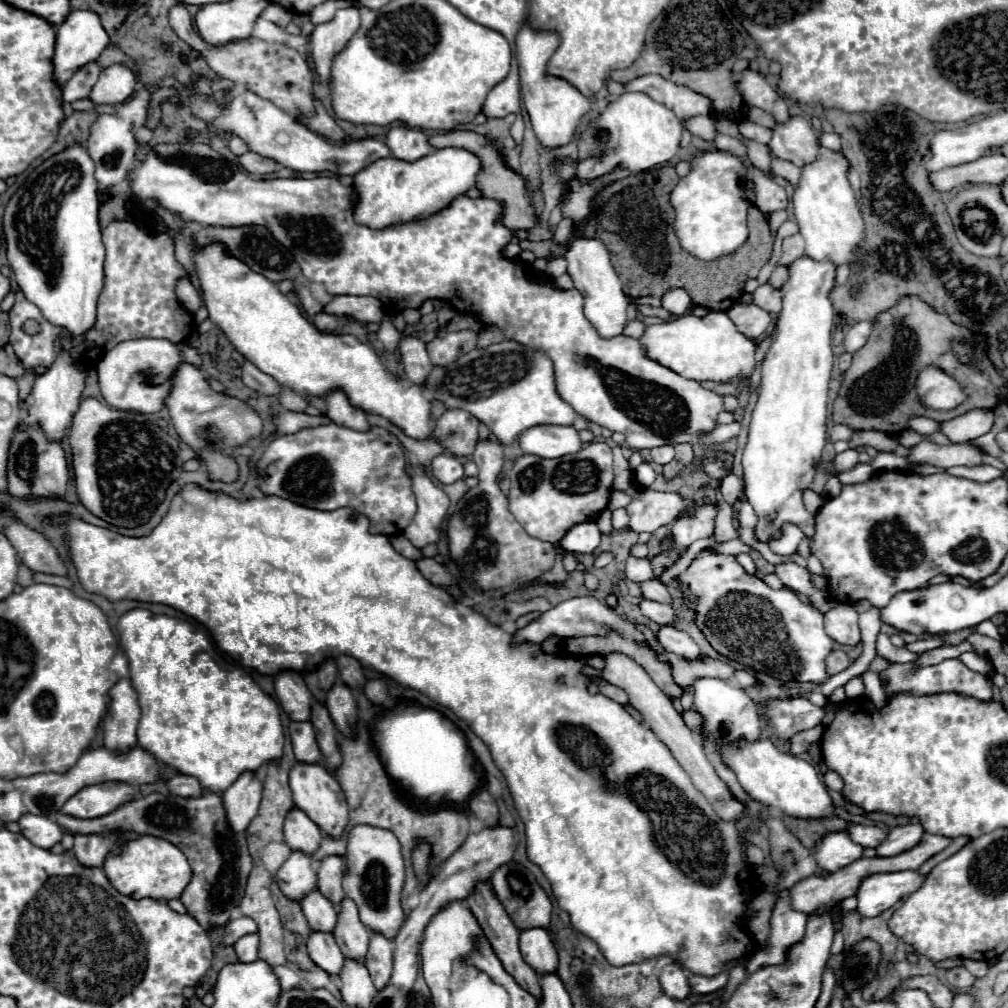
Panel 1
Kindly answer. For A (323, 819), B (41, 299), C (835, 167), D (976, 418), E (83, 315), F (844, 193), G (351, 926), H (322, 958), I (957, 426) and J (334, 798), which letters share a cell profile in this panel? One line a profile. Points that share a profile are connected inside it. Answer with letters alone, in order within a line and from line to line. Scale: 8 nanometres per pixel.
A J
B E
C F
D I
G
H

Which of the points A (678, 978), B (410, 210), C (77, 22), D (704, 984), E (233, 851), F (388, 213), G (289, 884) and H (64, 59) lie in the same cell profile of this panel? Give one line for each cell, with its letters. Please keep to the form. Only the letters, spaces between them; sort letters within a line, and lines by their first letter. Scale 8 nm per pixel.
A
B F
C H
D
E
G

